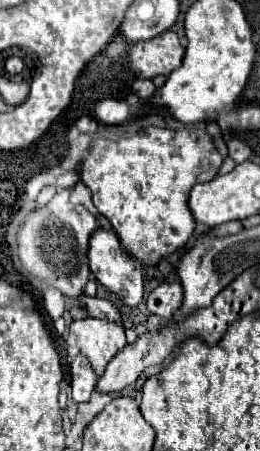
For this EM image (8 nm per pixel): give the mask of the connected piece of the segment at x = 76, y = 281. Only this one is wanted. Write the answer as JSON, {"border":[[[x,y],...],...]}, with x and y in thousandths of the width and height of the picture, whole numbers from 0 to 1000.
{"border":[[[227,421],[173,457],[127,461],[104,475],[96,492],[73,501],[65,514],[73,576],[112,608],[196,630],[242,656],[304,665],[304,674],[342,692],[342,701],[465,714],[458,687],[435,683],[419,665],[342,661],[319,652],[319,639],[342,621],[342,572],[335,572],[342,528],[381,506],[388,506],[381,488],[319,452],[281,452],[265,443],[265,421]]]}

